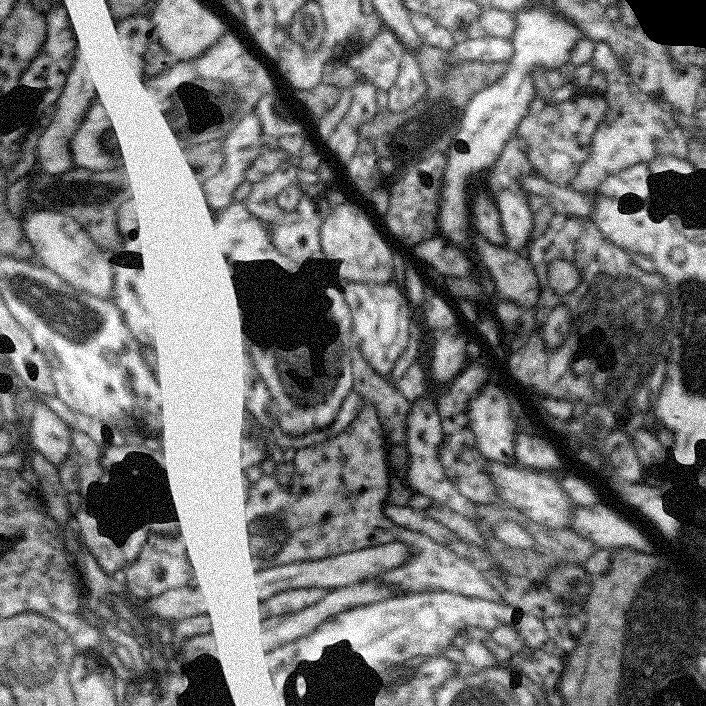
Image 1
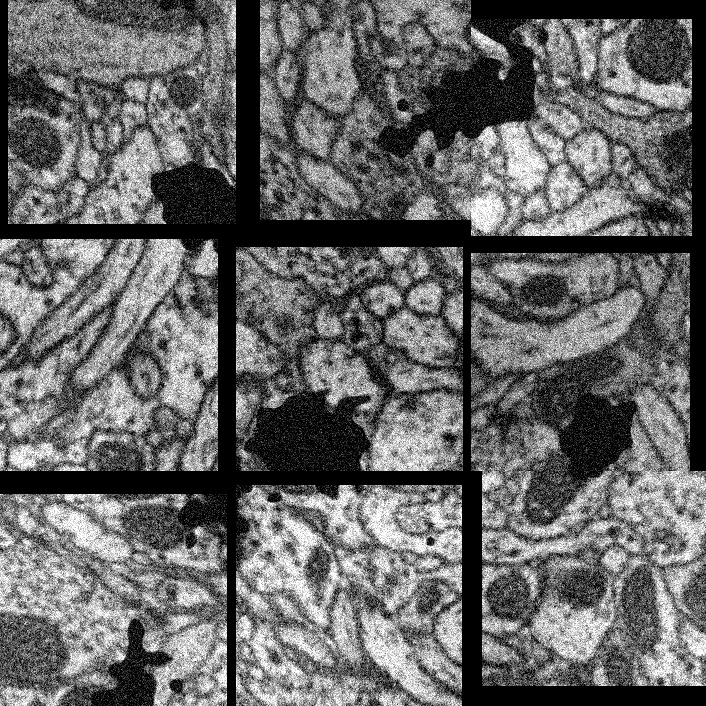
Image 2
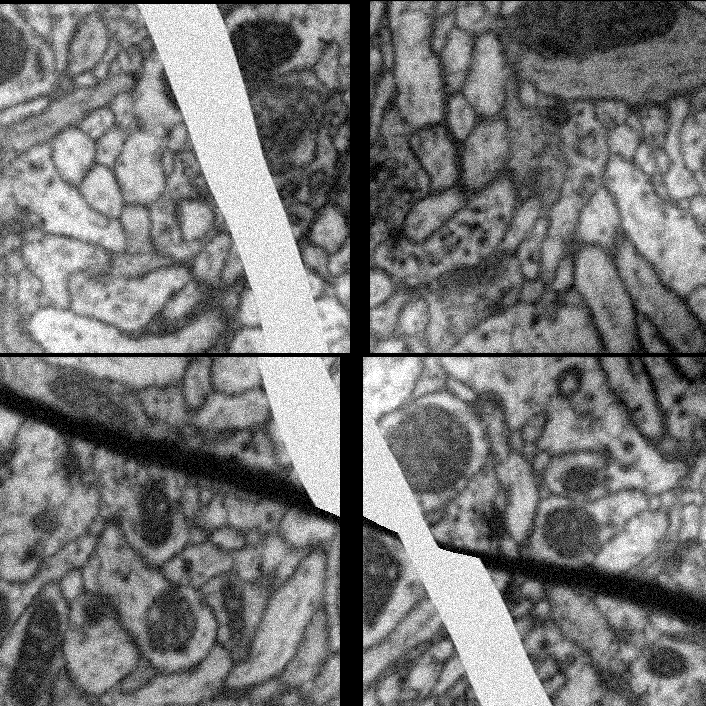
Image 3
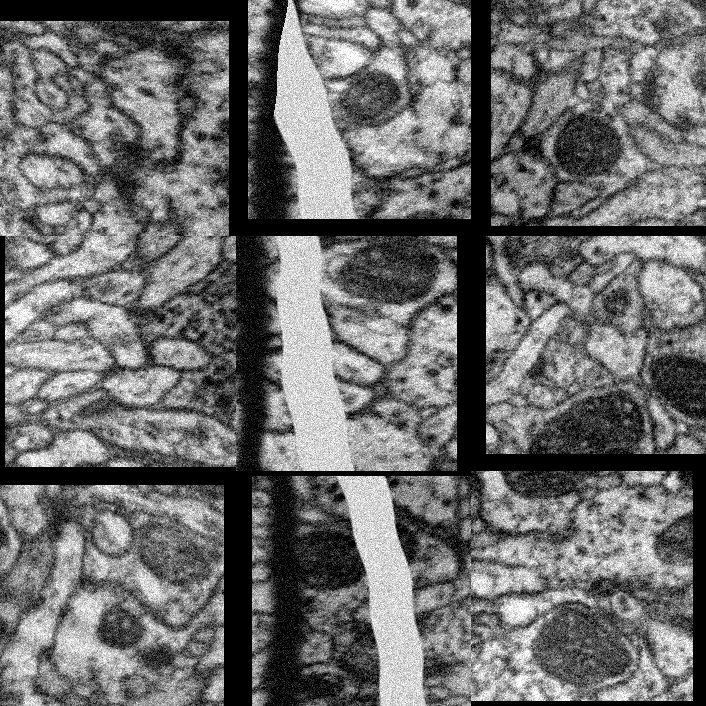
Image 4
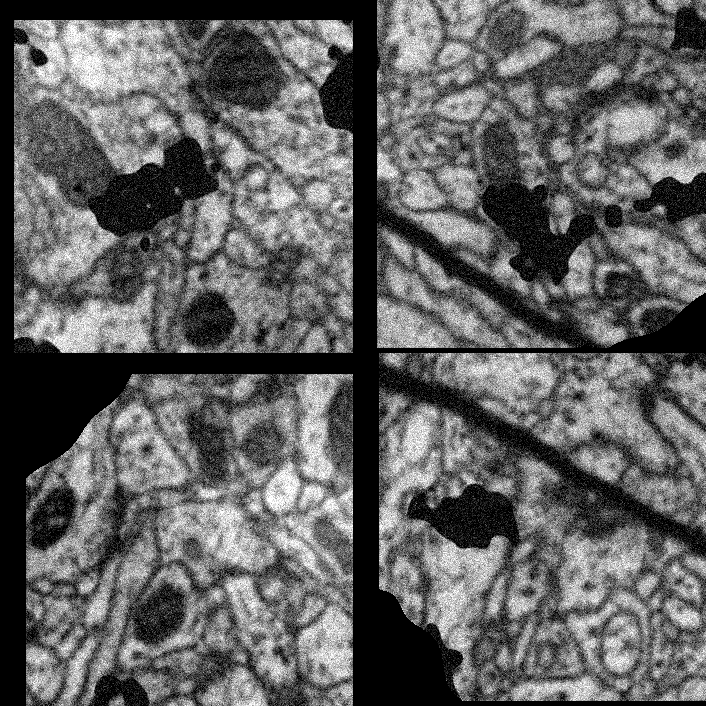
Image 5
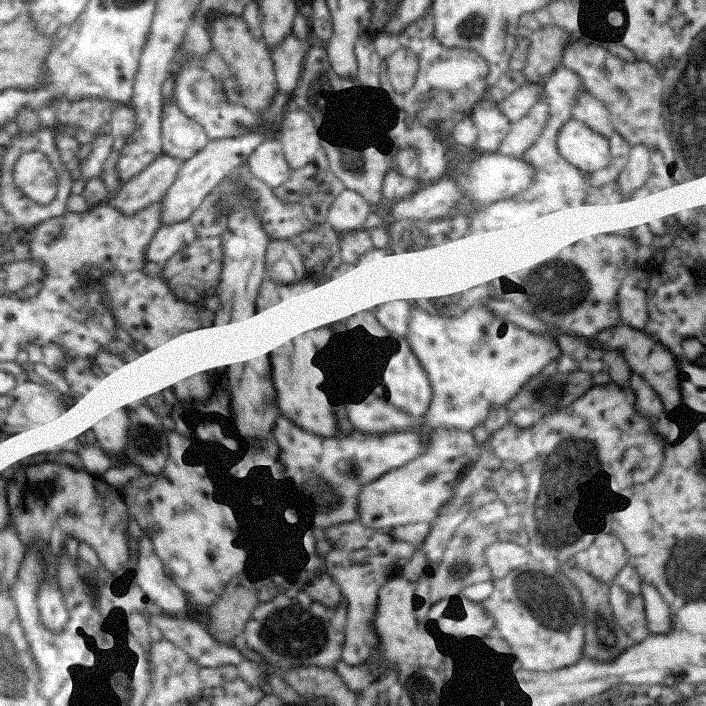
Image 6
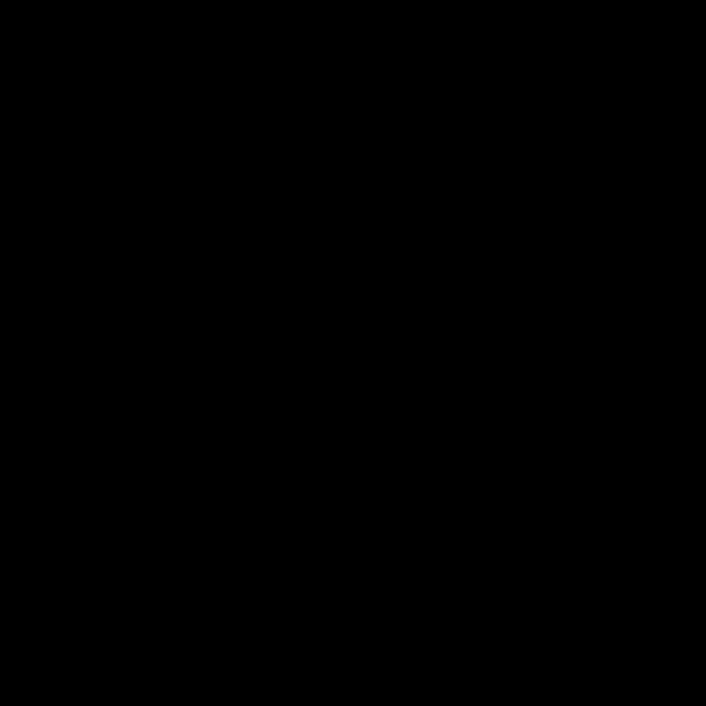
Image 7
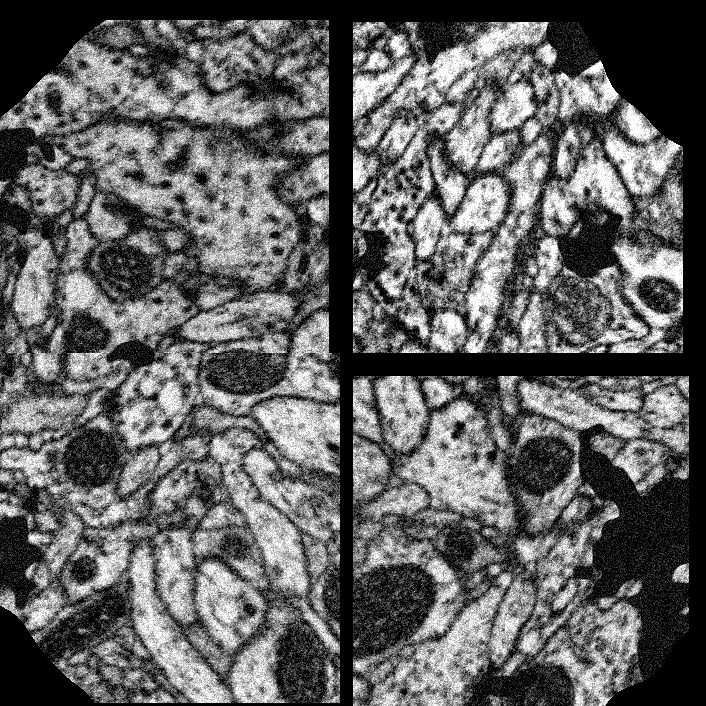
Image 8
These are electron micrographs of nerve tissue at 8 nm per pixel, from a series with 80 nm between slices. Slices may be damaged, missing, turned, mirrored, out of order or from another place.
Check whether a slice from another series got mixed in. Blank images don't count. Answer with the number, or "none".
none

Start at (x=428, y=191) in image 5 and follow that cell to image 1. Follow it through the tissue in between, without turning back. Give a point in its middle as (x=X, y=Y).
(x=493, y=424)

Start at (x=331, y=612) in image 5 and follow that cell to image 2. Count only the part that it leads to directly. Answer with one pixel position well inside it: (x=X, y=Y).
(x=421, y=435)

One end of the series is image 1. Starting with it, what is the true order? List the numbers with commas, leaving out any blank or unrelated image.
1, 3, 2, 8, 4, 6, 5

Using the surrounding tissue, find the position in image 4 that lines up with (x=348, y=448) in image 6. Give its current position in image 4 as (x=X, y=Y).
(x=345, y=318)

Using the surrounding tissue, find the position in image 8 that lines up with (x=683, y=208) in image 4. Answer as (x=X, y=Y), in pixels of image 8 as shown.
(x=123, y=555)

